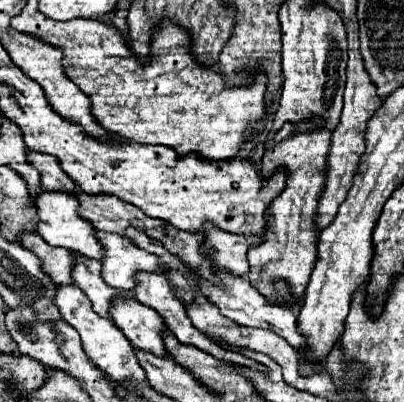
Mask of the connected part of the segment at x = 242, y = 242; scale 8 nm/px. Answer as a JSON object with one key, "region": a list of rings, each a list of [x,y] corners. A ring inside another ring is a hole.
{"region":[[[211,223],[205,225],[205,249],[213,249],[213,263],[221,269],[225,269],[231,275],[247,277],[249,263],[247,263],[247,251],[249,251],[249,237],[245,235],[229,235],[227,231],[221,231],[213,227]]]}

